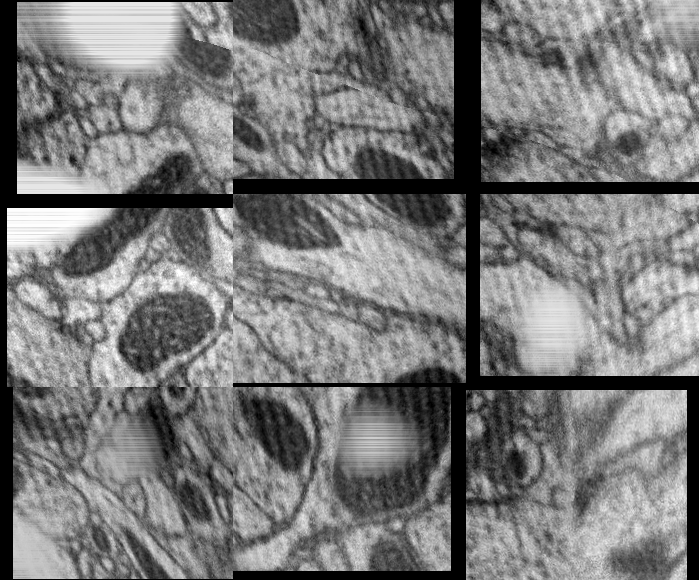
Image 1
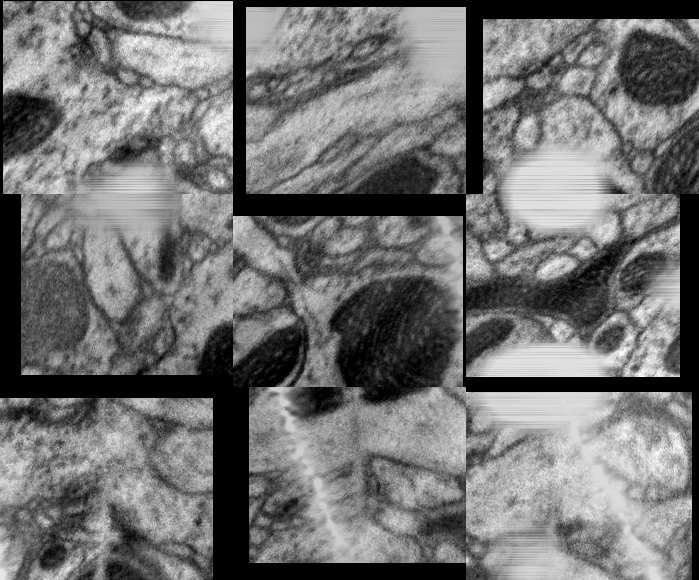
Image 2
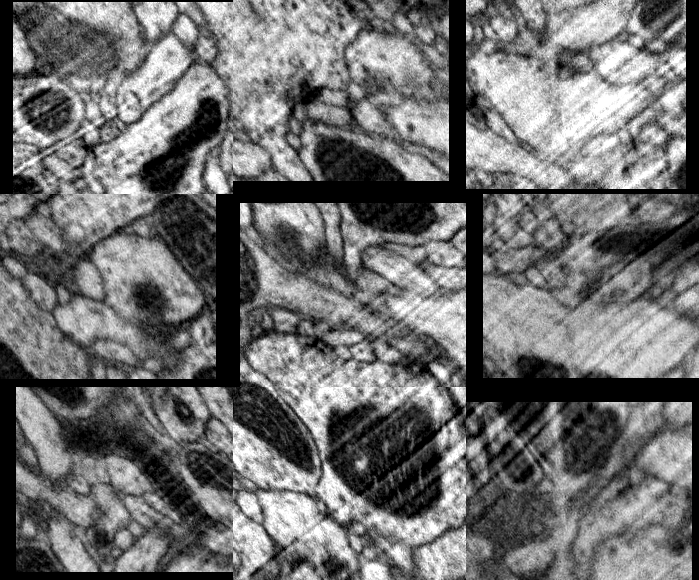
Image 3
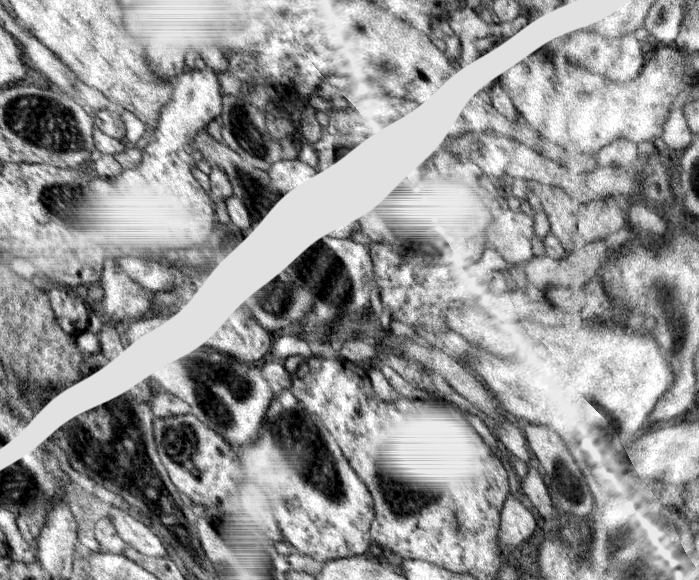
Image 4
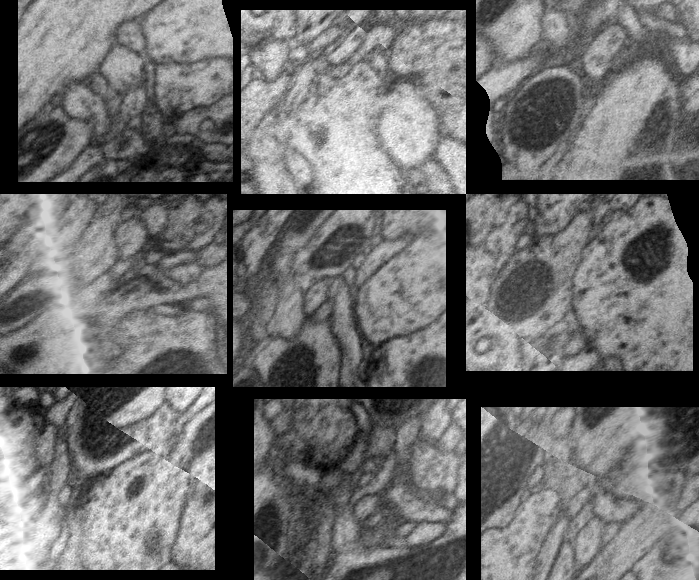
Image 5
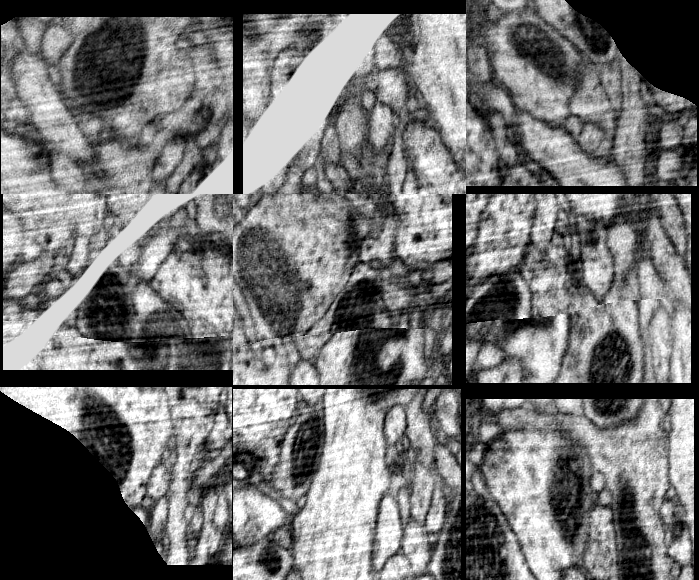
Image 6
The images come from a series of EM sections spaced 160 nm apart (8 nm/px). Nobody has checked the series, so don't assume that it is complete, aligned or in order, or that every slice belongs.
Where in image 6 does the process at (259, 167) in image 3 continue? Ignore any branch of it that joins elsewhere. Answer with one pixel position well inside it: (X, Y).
(304, 380)

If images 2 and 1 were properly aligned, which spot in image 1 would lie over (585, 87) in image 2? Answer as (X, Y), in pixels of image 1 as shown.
(113, 316)

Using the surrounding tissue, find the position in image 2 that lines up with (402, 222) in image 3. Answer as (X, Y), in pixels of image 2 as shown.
(386, 180)

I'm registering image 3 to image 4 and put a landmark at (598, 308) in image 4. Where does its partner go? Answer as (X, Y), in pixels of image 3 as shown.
(593, 292)

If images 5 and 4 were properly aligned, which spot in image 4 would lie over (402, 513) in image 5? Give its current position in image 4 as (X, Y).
(222, 239)

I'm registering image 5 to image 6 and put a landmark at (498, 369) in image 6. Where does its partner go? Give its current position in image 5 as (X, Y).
(274, 533)

